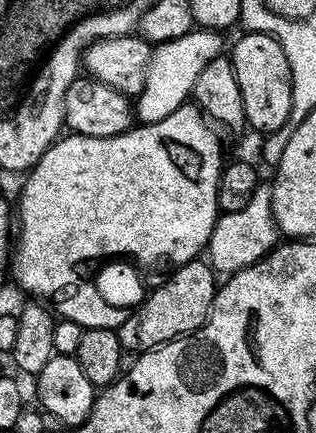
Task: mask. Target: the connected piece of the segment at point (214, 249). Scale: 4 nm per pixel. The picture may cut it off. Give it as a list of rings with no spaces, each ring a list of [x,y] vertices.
[[[258,186],[251,202],[247,202],[243,210],[221,212],[218,215],[217,224],[207,245],[207,263],[214,273],[232,274],[249,268],[277,247],[279,233],[271,210],[272,197],[272,191],[268,187]]]

